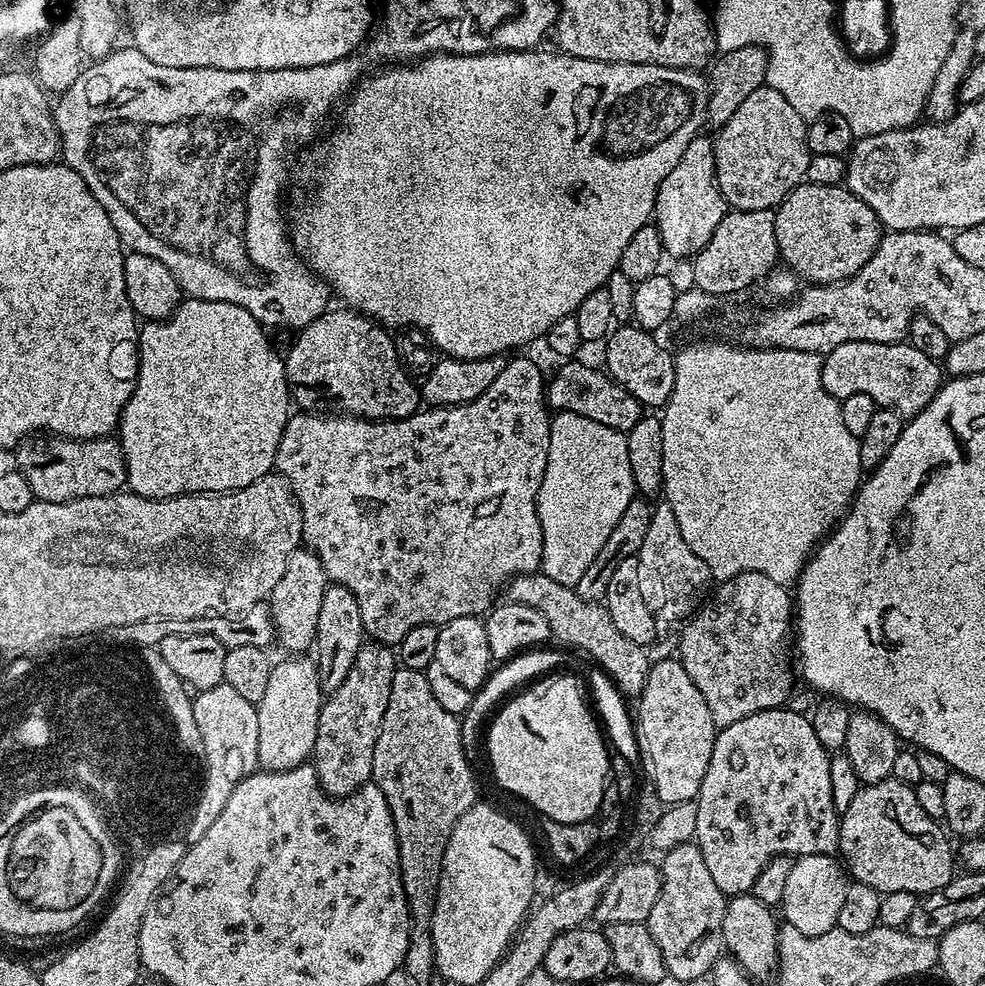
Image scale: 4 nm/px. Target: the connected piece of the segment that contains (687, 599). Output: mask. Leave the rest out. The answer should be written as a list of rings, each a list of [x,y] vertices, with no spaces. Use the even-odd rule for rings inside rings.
[[[667,501],[653,507],[649,533],[637,552],[640,563],[642,598],[659,621],[679,622],[689,619],[700,607],[712,584],[712,575],[706,562],[686,545],[675,521],[674,510]]]

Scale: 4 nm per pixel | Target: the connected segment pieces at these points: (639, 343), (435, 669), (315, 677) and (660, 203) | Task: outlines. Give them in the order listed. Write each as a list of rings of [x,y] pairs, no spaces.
[[[632,322],[617,327],[603,345],[603,367],[612,379],[630,390],[630,394],[634,394],[634,398],[638,398],[638,402],[644,405],[645,409],[660,410],[667,404],[674,390],[676,357],[671,351],[668,353],[664,348],[656,348],[656,340],[652,336],[655,335],[651,331]]]
[[[477,616],[451,619],[439,629],[437,649],[425,676],[442,708],[460,716],[467,712],[473,698],[489,675],[492,664],[489,642],[486,640],[484,623]]]
[[[292,654],[281,662],[273,663],[270,682],[266,686],[266,695],[256,705],[258,714],[258,758],[259,767],[269,772],[281,772],[305,763],[311,757],[315,746],[315,734],[318,732],[318,718],[322,703],[320,675],[315,659],[304,654]]]
[[[701,134],[686,146],[686,154],[678,158],[678,166],[662,178],[656,195],[654,223],[660,231],[665,253],[672,258],[692,258],[710,242],[710,234],[718,230],[726,205],[720,187],[716,184],[714,166],[714,140],[711,135]]]

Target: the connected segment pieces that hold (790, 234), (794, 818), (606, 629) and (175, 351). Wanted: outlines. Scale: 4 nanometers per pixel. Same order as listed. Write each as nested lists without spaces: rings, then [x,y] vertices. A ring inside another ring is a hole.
[[[802,182],[775,209],[776,221],[774,230],[778,238],[780,260],[801,281],[812,286],[838,284],[848,280],[874,254],[882,235],[879,218],[858,198],[849,192],[847,187],[818,186]]]
[[[781,706],[779,708],[771,708],[770,710],[762,710],[758,714],[750,714],[750,718],[742,718],[738,722],[734,722],[734,726],[726,726],[725,728],[719,729],[716,734],[716,741],[714,742],[714,750],[710,754],[710,766],[706,766],[706,778],[702,778],[702,786],[700,787],[699,794],[696,795],[695,802],[698,808],[698,820],[697,830],[694,837],[694,843],[698,850],[702,852],[703,861],[706,862],[707,869],[710,870],[711,877],[714,878],[715,885],[718,889],[724,892],[726,897],[731,898],[733,896],[743,896],[751,893],[754,882],[758,878],[758,874],[762,874],[762,870],[769,864],[775,856],[791,856],[797,858],[804,855],[826,855],[832,854],[837,851],[840,843],[840,817],[837,813],[835,806],[832,804],[832,795],[830,794],[830,754],[822,746],[822,742],[818,742],[818,734],[814,732],[814,726],[812,725],[811,719],[807,715],[800,712],[791,712],[791,707]]]
[[[543,570],[527,572],[521,576],[513,576],[506,585],[507,599],[513,604],[534,606],[538,614],[548,619],[548,625],[555,639],[562,643],[585,652],[601,669],[607,672],[609,678],[620,689],[625,697],[639,698],[646,686],[650,659],[646,653],[645,645],[630,642],[614,626],[607,607],[594,600],[583,600],[577,594],[575,587],[554,582]]]
[[[181,299],[167,320],[148,322],[138,332],[138,355],[140,371],[136,373],[136,383],[132,393],[120,415],[118,439],[120,449],[124,451],[124,461],[128,471],[127,487],[138,496],[151,500],[166,500],[170,496],[186,496],[189,494],[215,494],[217,492],[236,492],[240,488],[250,486],[250,482],[258,482],[258,478],[269,475],[276,463],[278,442],[282,438],[282,430],[286,426],[290,409],[290,385],[284,369],[284,356],[272,349],[268,341],[269,333],[265,325],[256,321],[254,314],[234,302],[218,302],[217,300]]]

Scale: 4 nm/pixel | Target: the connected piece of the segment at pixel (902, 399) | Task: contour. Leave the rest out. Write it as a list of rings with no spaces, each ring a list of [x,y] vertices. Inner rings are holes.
[[[842,342],[838,350],[824,356],[820,373],[822,386],[835,400],[845,400],[850,394],[870,394],[876,405],[894,408],[905,418],[917,416],[938,394],[942,383],[941,365],[909,342]]]

